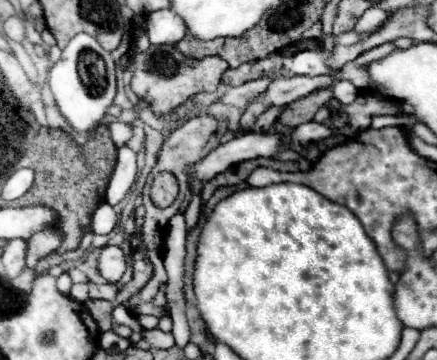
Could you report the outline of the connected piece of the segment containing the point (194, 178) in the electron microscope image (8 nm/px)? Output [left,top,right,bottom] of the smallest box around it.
[188,132,286,192]

